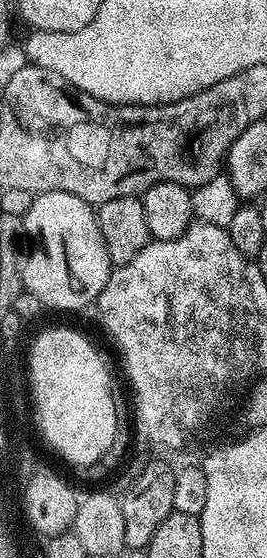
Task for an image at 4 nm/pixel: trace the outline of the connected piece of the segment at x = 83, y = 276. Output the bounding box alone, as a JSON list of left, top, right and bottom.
[21,190,112,310]

